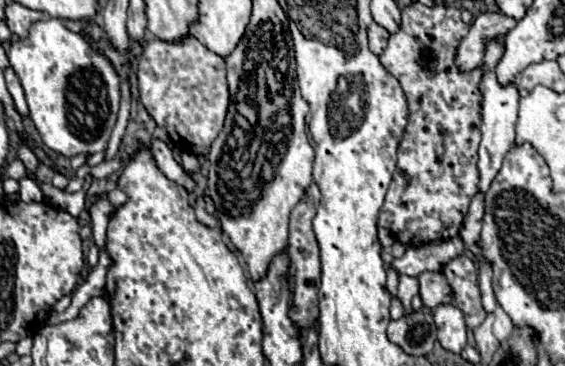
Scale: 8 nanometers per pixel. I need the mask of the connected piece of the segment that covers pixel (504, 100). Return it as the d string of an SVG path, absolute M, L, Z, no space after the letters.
M502 39L500 41L488 41L486 49L486 63L484 63L484 81L482 81L482 141L478 147L478 173L480 173L480 183L478 191L486 193L492 179L500 171L504 155L510 151L514 145L514 125L516 125L516 113L518 113L518 91L516 85L510 87L498 87L498 81L494 79L494 63L502 57Z

